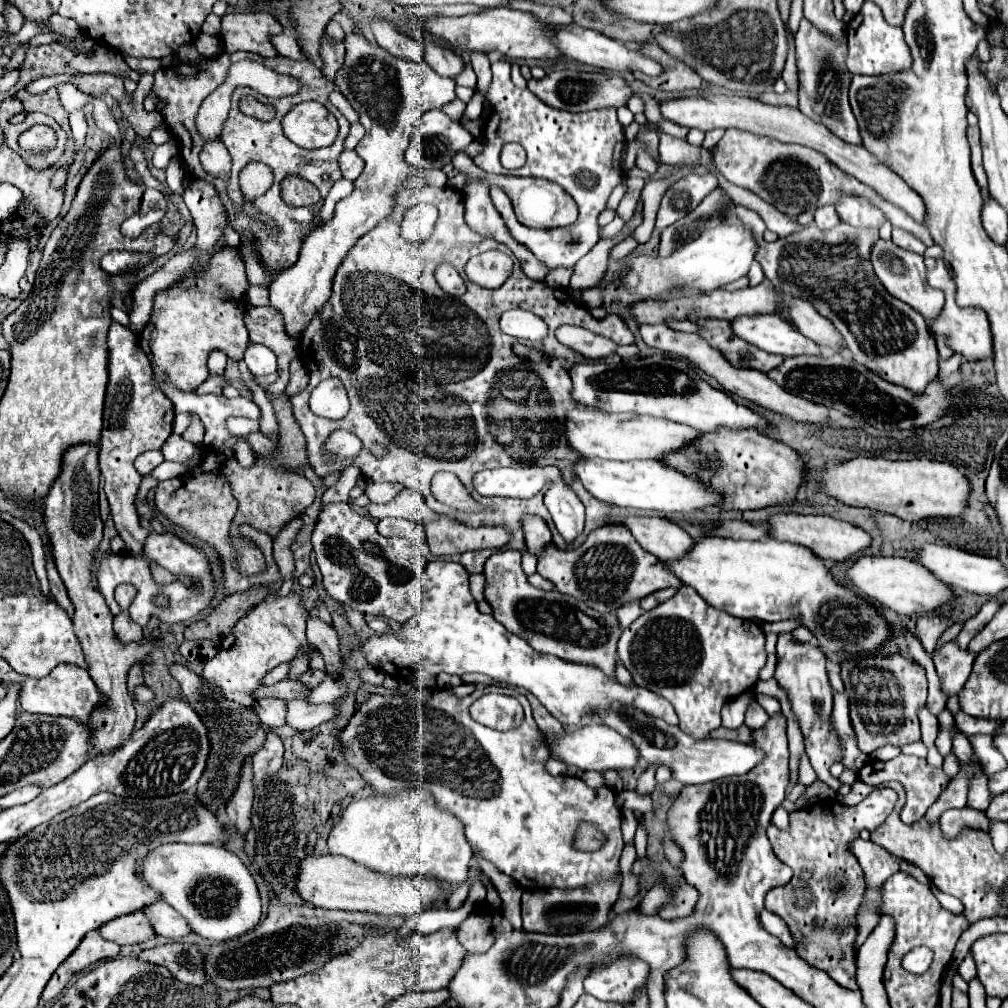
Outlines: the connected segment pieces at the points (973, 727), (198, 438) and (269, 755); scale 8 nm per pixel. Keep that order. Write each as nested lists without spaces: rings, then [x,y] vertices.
[[[958,712],[954,718],[956,718],[958,728],[960,728],[964,734],[990,734],[990,736],[994,736],[996,728],[1002,724],[1002,722],[978,720],[978,718],[972,718],[972,716],[964,714],[964,712]]]
[[[192,417],[190,422],[190,428],[184,432],[184,439],[192,442],[196,445],[199,445],[203,442],[203,427],[199,427],[201,425],[200,421],[195,421],[195,417]]]
[[[260,722],[260,726],[266,732],[266,742],[254,754],[254,786],[262,784],[262,780],[264,780],[266,774],[274,774],[274,772],[280,770],[280,766],[282,766],[282,754],[284,754],[280,736],[272,728],[268,728],[266,724]]]

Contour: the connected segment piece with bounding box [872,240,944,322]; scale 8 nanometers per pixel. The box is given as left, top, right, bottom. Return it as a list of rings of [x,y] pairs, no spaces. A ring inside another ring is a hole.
[[[878,240],[878,244],[874,244],[872,248],[872,266],[876,276],[880,278],[880,282],[884,284],[884,288],[898,300],[910,304],[916,312],[920,312],[928,322],[936,320],[938,314],[942,312],[944,306],[944,294],[936,288],[932,288],[926,280],[926,266],[924,266],[924,258],[920,254],[912,254],[908,250],[896,248],[892,242],[884,242]]]

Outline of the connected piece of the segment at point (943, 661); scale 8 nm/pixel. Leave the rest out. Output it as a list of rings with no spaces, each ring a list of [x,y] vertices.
[[[954,642],[944,644],[938,652],[932,654],[936,672],[940,678],[940,688],[948,698],[960,694],[960,690],[964,688],[964,684],[972,672],[974,658],[976,658],[976,654],[972,654],[968,650],[960,650]]]

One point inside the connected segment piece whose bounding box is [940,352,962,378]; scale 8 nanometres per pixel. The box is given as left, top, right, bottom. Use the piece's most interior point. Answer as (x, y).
(951, 365)

